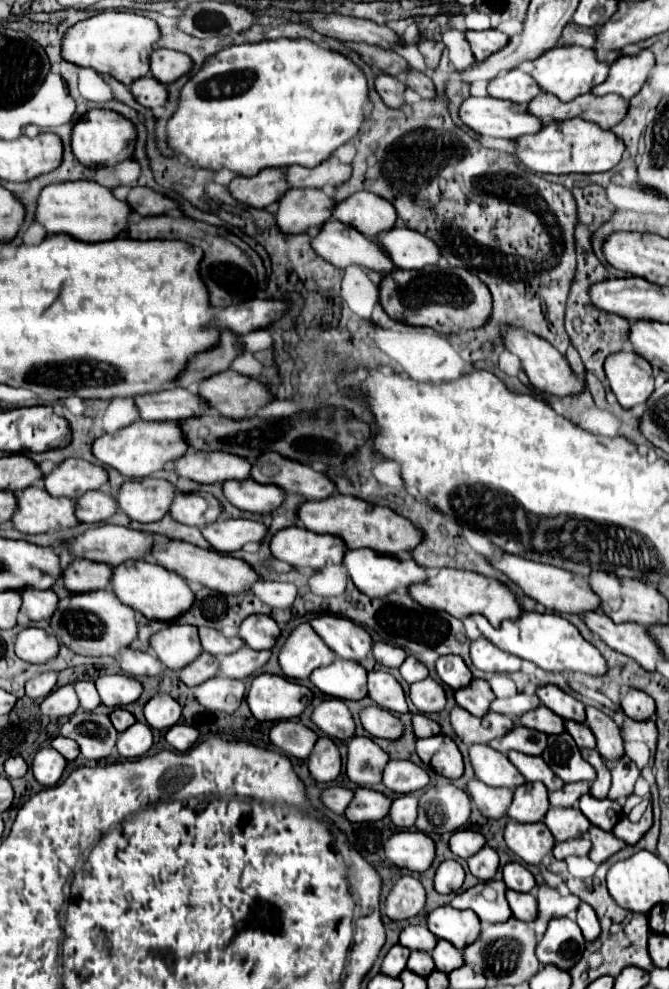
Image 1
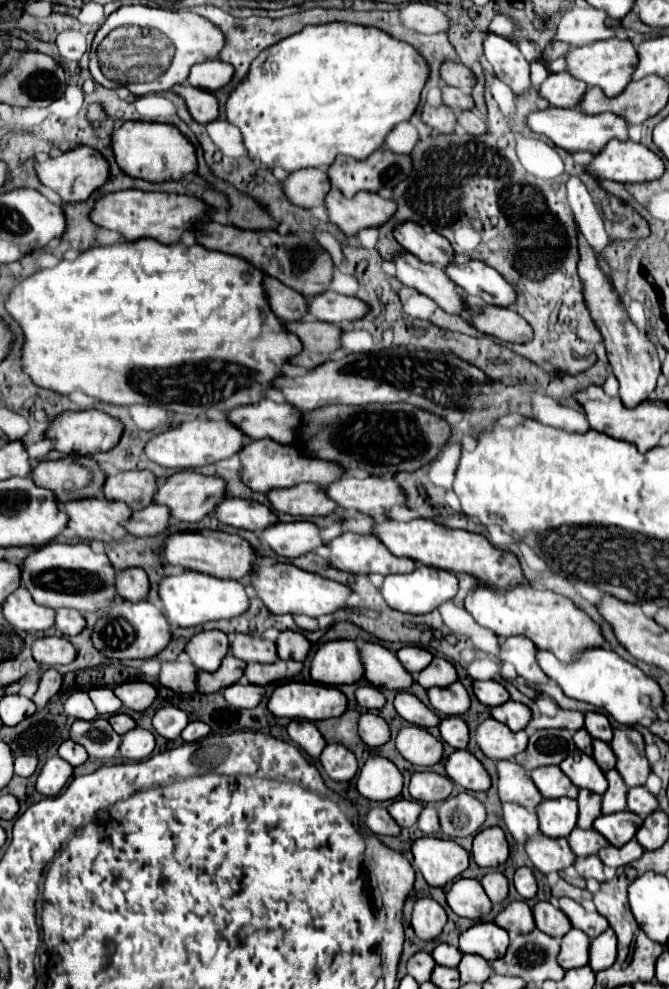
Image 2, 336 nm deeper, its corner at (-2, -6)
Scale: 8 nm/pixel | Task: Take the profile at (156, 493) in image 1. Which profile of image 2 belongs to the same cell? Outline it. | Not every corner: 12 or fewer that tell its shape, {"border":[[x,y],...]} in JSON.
{"border":[[181,470],[153,502],[199,522],[221,502],[221,478]]}

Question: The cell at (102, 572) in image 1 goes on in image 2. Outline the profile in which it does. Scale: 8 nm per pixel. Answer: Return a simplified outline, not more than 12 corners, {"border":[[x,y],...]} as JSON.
{"border":[[145,570],[117,572],[115,588],[125,600],[141,600],[149,592]]}

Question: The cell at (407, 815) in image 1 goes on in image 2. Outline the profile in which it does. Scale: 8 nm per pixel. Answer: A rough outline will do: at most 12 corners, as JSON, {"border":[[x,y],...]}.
{"border":[[425,806],[417,826],[423,834],[439,832],[439,820],[433,806]]}

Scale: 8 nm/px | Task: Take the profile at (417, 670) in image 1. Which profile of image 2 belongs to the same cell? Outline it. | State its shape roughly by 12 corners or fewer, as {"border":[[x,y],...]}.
{"border":[[441,656],[415,676],[425,690],[457,680],[455,666]]}

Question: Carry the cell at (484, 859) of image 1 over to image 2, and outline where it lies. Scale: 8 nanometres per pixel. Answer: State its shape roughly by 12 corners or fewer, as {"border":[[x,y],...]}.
{"border":[[489,872],[481,880],[491,902],[507,896],[507,878]]}

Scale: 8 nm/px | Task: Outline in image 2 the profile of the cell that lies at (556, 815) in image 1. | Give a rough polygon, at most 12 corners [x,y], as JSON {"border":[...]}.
{"border":[[573,828],[567,836],[575,856],[599,852],[609,842],[597,830]]}

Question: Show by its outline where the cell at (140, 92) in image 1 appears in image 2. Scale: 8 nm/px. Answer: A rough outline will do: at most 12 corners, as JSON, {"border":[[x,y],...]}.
{"border":[[189,84],[173,92],[183,98],[191,118],[199,124],[217,118],[215,94]]}

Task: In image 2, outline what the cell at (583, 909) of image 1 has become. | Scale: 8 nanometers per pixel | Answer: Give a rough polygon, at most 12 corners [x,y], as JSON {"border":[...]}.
{"border":[[611,928],[591,940],[593,972],[615,962],[617,936]]}

